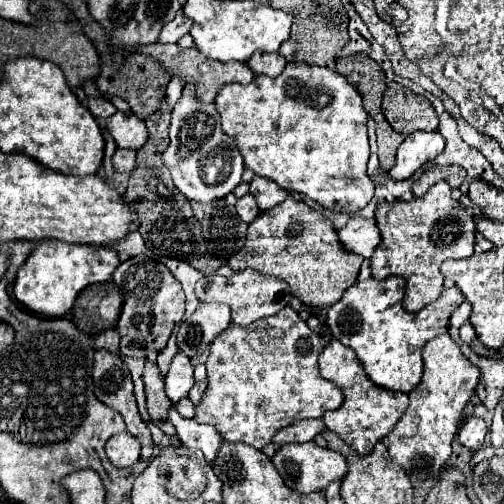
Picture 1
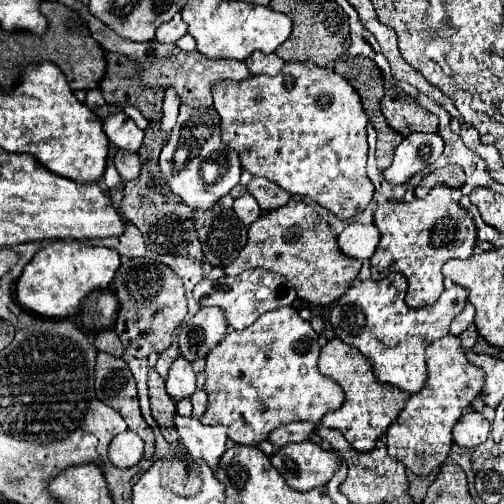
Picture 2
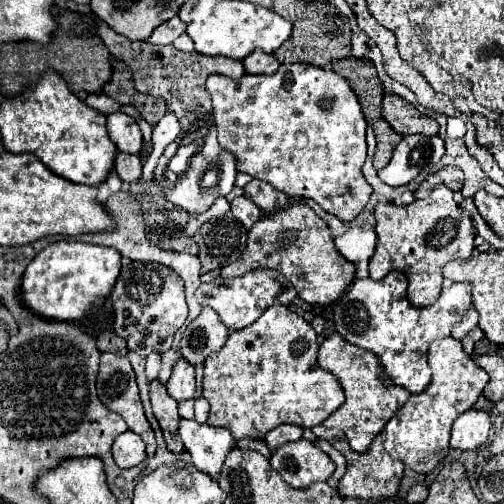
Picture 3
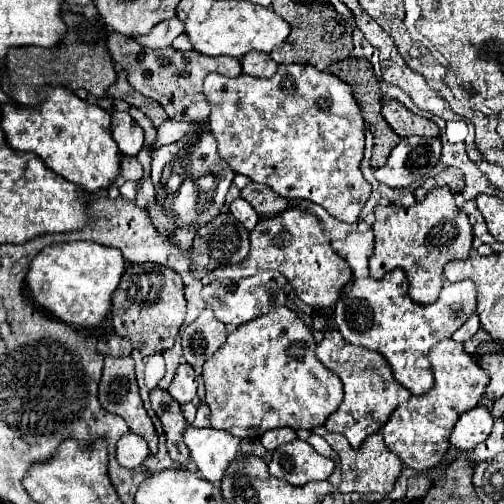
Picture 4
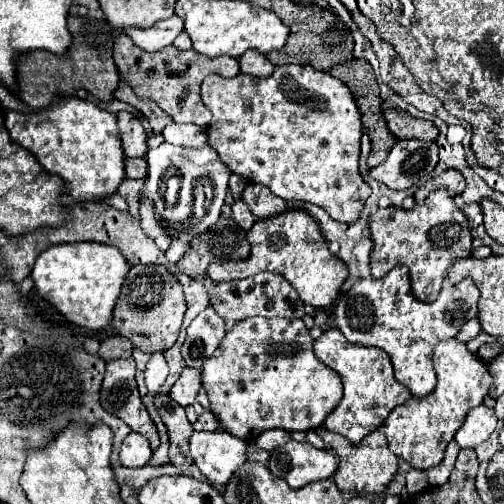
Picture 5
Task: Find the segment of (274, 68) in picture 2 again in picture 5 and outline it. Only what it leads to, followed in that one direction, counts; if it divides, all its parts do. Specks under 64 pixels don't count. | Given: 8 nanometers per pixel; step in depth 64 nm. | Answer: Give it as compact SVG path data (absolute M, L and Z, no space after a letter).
M256 50L244 52L244 54L238 58L238 62L240 62L240 72L242 72L242 74L266 78L266 76L270 76L270 74L274 72L274 66L270 64L270 60L268 60L264 54L256 52Z

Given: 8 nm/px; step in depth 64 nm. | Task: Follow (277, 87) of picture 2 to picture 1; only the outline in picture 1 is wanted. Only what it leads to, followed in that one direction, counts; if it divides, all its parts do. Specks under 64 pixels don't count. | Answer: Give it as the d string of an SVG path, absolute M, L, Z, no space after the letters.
M288 62L278 78L256 76L250 84L224 84L214 100L222 118L222 130L236 140L246 168L256 176L274 180L288 192L298 192L320 206L354 216L374 196L374 184L366 174L370 156L362 96L348 84L344 76L326 66L308 66L304 62Z

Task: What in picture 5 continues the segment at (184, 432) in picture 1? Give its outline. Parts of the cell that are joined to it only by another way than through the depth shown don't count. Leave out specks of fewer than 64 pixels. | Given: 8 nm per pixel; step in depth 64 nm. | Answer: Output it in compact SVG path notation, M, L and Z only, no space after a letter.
M224 430L194 432L190 454L212 484L226 486L232 474L246 462L246 442Z

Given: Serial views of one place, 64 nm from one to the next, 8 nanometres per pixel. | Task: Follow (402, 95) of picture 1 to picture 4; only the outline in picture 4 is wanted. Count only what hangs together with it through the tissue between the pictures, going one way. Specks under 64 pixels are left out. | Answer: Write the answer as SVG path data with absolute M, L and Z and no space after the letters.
M388 100L382 106L382 116L386 118L386 122L390 124L390 128L406 138L406 136L424 136L424 138L436 138L438 136L438 126L422 116L416 116L414 112L410 112L406 106L402 106L396 100Z

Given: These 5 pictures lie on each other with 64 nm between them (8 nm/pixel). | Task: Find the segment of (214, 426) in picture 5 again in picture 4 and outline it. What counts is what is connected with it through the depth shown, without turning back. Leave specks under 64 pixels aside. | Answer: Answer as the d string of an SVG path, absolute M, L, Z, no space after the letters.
M200 404L196 420L192 422L192 426L196 426L196 428L208 428L210 426L210 408L206 404Z

